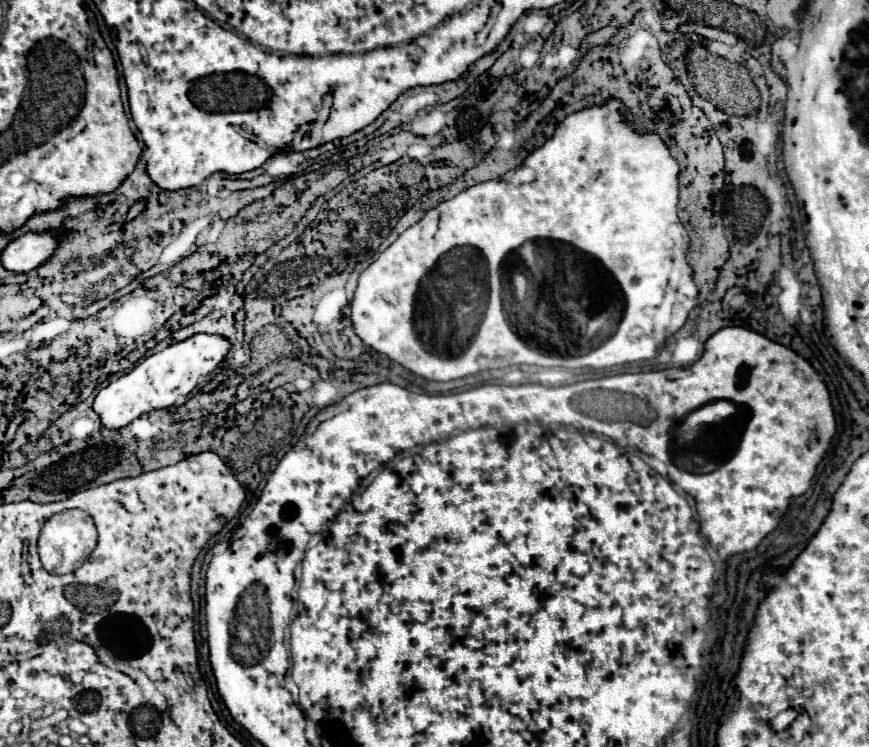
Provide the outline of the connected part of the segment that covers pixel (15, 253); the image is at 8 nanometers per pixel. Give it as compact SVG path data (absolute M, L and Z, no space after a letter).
M47 231L47 233L27 233L11 241L1 253L3 267L9 271L25 273L43 265L55 251L57 237L59 237L57 233Z

